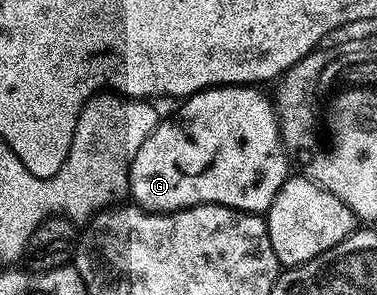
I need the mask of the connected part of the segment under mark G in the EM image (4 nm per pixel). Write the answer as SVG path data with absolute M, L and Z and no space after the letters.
M233 84L204 88L186 97L175 116L160 119L149 138L141 142L129 170L129 196L134 203L156 214L177 212L198 204L220 204L242 212L266 213L289 175L276 105L258 87Z

